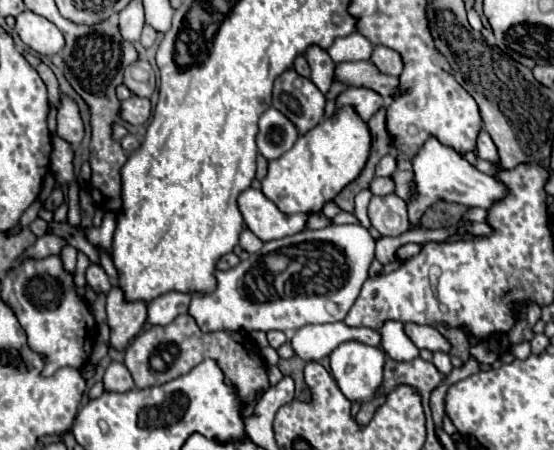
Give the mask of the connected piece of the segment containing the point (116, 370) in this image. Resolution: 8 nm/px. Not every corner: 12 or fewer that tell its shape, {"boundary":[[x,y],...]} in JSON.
{"boundary":[[112,362],[104,374],[106,392],[128,392],[134,380],[124,364]]}

